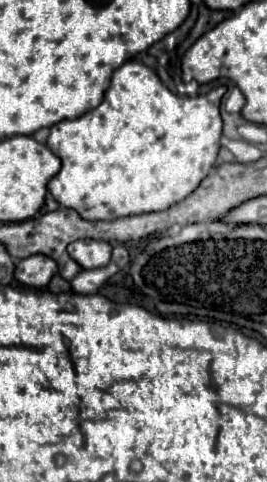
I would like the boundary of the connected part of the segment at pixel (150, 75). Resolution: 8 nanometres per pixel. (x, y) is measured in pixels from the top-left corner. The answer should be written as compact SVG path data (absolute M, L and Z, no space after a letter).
M127 61L115 69L111 85L95 109L87 111L79 119L61 121L51 127L47 147L63 163L61 171L47 185L55 201L63 207L75 209L87 221L111 221L153 213L183 201L207 177L217 159L223 127L219 105L225 91L227 89L221 85L207 95L179 97L161 83L159 75L151 67Z

